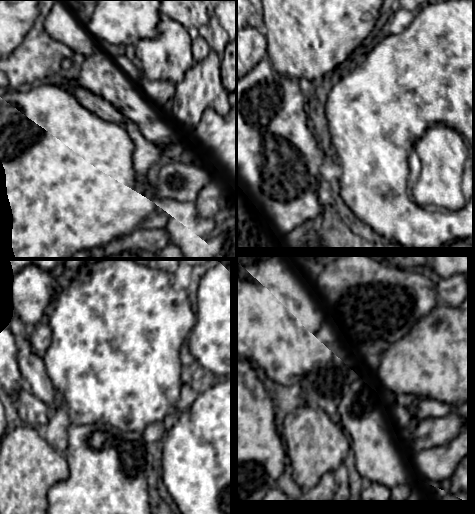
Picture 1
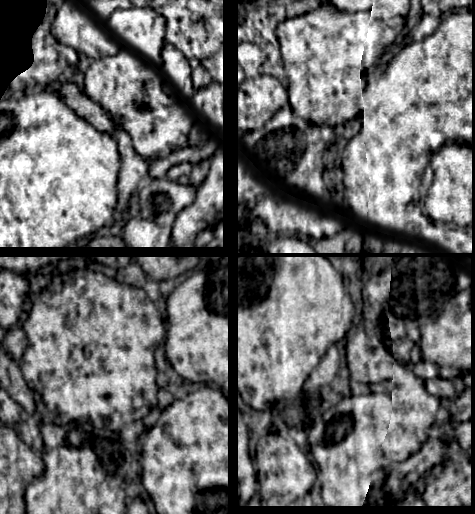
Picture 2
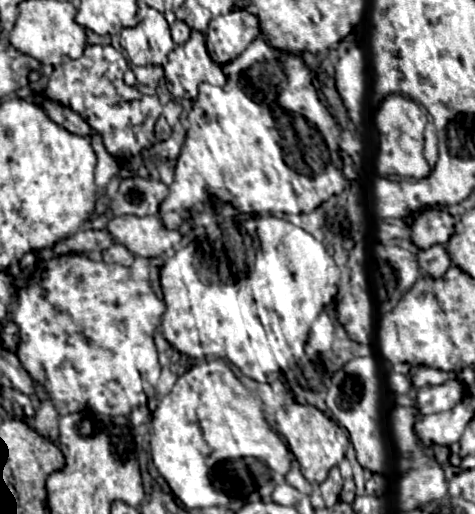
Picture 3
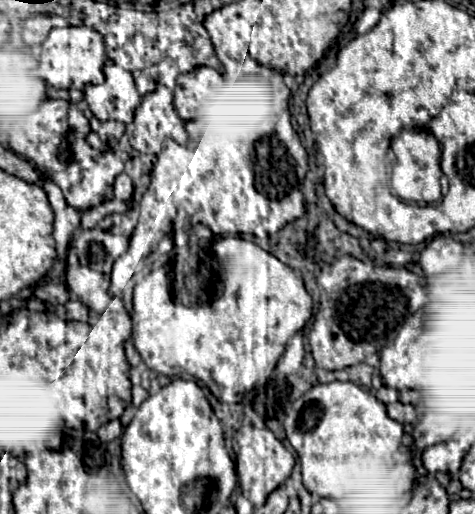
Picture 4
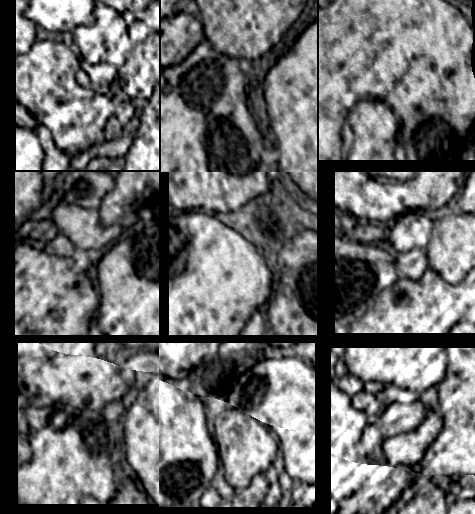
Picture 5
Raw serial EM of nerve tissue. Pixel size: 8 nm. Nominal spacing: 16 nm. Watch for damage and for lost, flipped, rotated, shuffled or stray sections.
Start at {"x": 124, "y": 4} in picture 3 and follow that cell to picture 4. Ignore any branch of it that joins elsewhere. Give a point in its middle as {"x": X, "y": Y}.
{"x": 74, "y": 56}

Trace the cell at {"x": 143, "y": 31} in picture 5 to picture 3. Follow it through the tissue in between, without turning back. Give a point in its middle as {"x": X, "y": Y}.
{"x": 180, "y": 32}

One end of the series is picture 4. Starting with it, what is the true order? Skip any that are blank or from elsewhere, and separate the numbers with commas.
4, 2, 5, 1, 3

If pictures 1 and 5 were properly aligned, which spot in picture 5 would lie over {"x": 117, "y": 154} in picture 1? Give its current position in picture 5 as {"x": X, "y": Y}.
{"x": 29, "y": 163}

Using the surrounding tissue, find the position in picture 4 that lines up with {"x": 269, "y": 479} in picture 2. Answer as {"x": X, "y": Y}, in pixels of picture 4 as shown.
{"x": 248, "y": 470}

